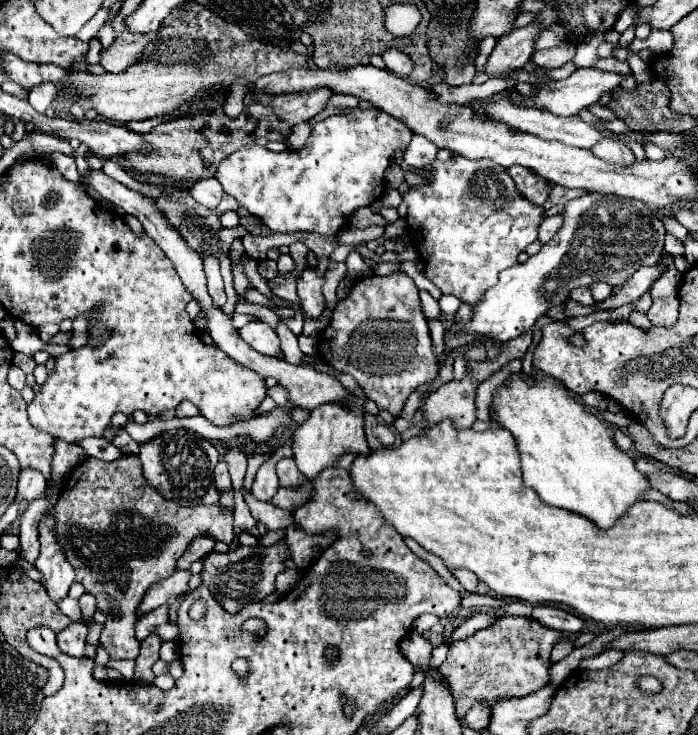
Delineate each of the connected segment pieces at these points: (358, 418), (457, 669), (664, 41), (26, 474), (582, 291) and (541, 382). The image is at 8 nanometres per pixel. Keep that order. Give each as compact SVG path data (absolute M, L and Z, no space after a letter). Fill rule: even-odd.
M348 391L348 399L344 403L322 403L310 411L308 419L298 425L292 433L292 451L298 469L312 479L316 471L324 467L332 467L334 461L344 453L370 453L364 433L364 397L358 397L354 391Z
M506 615L506 617L496 619L496 623L492 627L476 631L468 639L454 641L450 645L450 653L448 653L446 661L438 667L438 671L442 671L442 675L446 675L446 679L450 681L450 687L454 689L454 695L456 695L456 715L464 717L468 713L468 709L472 709L476 703L486 703L486 707L492 709L502 699L526 697L526 695L538 691L540 687L548 685L548 681L550 681L550 667L552 667L550 653L552 653L552 647L560 639L562 639L560 631L546 629L544 625L536 623L530 617L510 617L510 615Z
M652 31L650 37L646 41L640 41L640 39L634 39L632 43L626 45L626 49L634 49L634 51L640 51L640 49L652 49L656 51L658 55L664 55L668 53L670 49L674 47L674 39L672 39L672 33L670 31Z
M20 471L18 495L26 501L36 501L46 493L46 483L36 475L36 471Z
M576 287L576 289L572 289L572 293L568 295L568 299L576 301L576 303L580 303L580 305L592 305L592 303L594 303L588 287Z
M518 373L512 375L512 379L506 385L498 387L498 391L494 393L492 419L508 429L518 443L524 485L532 487L544 503L590 519L600 531L608 531L610 527L614 527L620 515L624 515L634 503L642 501L644 493L650 489L648 477L636 469L634 459L628 453L616 447L606 425L594 413L586 411L582 403L574 401L570 391L552 377L536 377L534 385L526 385Z

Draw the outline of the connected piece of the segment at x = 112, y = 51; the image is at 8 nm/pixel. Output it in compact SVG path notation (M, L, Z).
M120 33L116 35L112 47L104 53L100 53L100 65L108 73L120 73L126 71L130 65L138 63L144 55L144 49L156 41L156 33L148 35L136 35L136 33Z

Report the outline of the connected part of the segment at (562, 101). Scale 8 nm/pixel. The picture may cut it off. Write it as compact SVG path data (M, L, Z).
M582 67L582 69L576 69L568 79L552 83L550 89L536 87L534 97L530 97L530 99L524 99L522 95L510 95L510 91L502 91L500 95L508 95L514 103L520 103L524 107L546 109L546 111L550 111L554 115L578 115L582 109L586 109L586 107L596 103L596 99L600 97L600 91L614 91L616 87L622 85L622 81L626 77L628 75L618 75L618 73L612 73L612 71L600 71L596 67L586 67L586 69Z

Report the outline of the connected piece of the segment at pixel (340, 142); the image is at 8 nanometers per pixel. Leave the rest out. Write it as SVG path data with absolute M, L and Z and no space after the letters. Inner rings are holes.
M346 107L342 113L314 123L312 135L308 137L308 143L302 147L302 151L286 149L282 153L274 153L260 145L242 147L220 163L216 179L228 195L232 195L250 215L258 217L274 233L314 231L320 235L332 235L348 223L346 217L350 217L358 207L366 207L382 197L384 171L390 167L394 151L406 149L412 137L412 131L408 131L400 119L376 107Z

